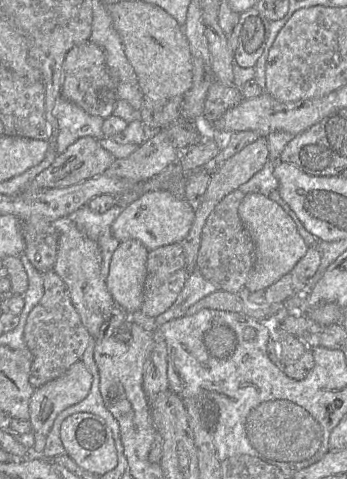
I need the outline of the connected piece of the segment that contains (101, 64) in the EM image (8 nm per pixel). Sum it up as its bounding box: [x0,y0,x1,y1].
[61,40,118,118]

